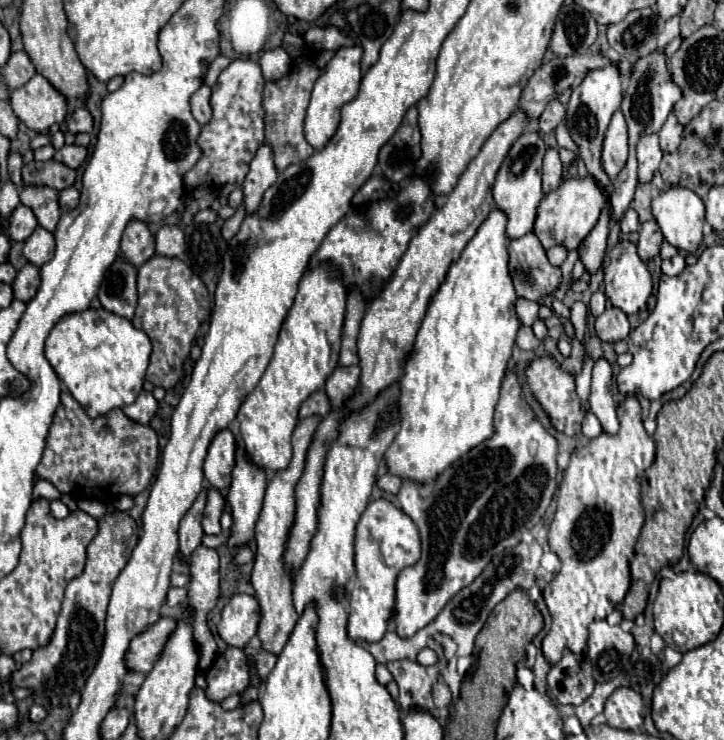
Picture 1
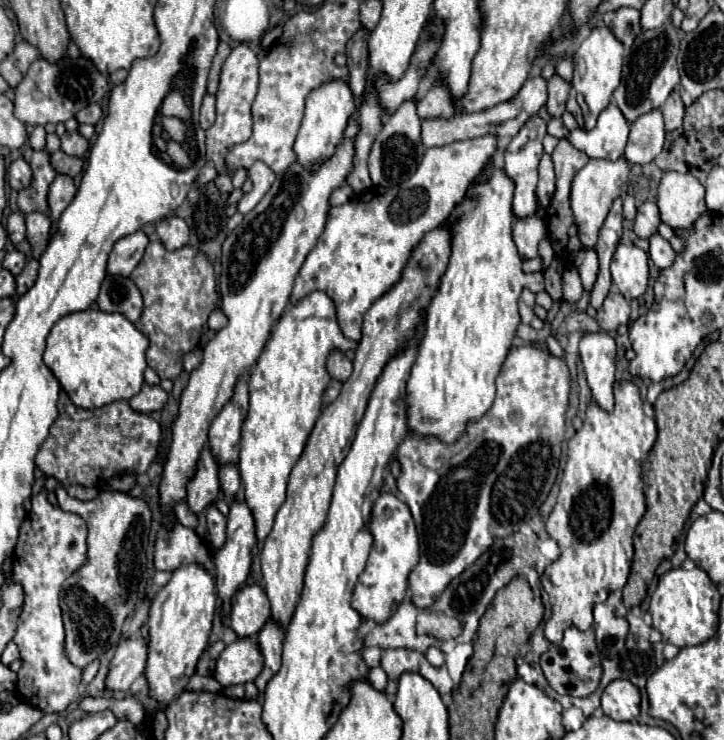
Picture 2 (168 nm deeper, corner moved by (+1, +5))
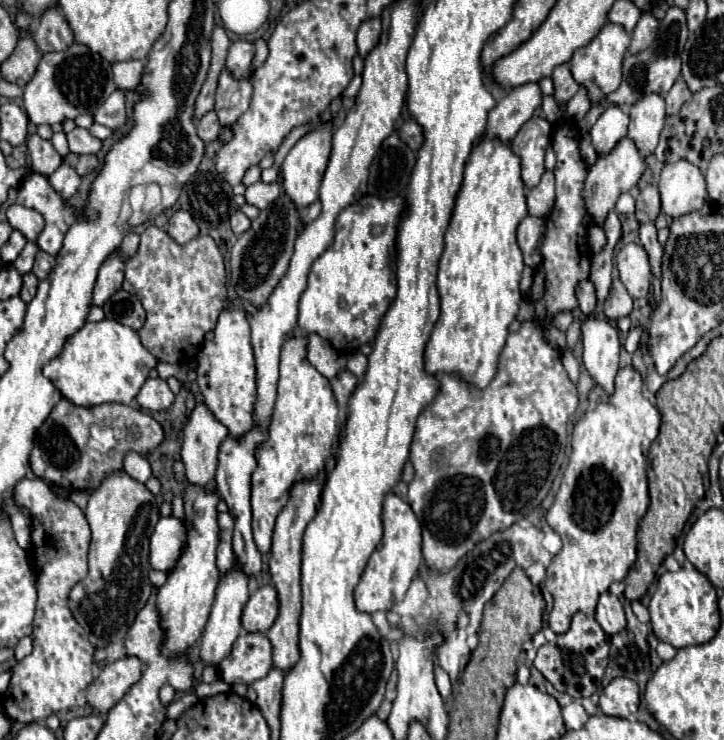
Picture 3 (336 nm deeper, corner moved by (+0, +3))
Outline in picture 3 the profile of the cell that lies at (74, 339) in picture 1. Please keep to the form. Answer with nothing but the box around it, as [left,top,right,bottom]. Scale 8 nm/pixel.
[44,320,158,406]

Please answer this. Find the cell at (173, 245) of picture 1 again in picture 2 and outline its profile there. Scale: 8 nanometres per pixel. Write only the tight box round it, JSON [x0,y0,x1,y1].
[157,216,189,250]

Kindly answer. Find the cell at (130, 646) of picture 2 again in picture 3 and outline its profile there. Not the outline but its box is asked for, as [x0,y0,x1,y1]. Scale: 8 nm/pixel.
[86,658,142,714]

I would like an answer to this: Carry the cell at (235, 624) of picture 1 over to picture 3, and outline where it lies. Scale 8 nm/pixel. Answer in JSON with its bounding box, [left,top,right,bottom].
[242,586,278,632]

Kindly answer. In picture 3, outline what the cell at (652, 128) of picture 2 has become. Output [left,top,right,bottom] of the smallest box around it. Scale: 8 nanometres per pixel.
[628,94,666,156]

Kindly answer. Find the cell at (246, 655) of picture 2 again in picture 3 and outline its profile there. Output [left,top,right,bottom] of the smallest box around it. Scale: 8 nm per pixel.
[220,632,272,684]

